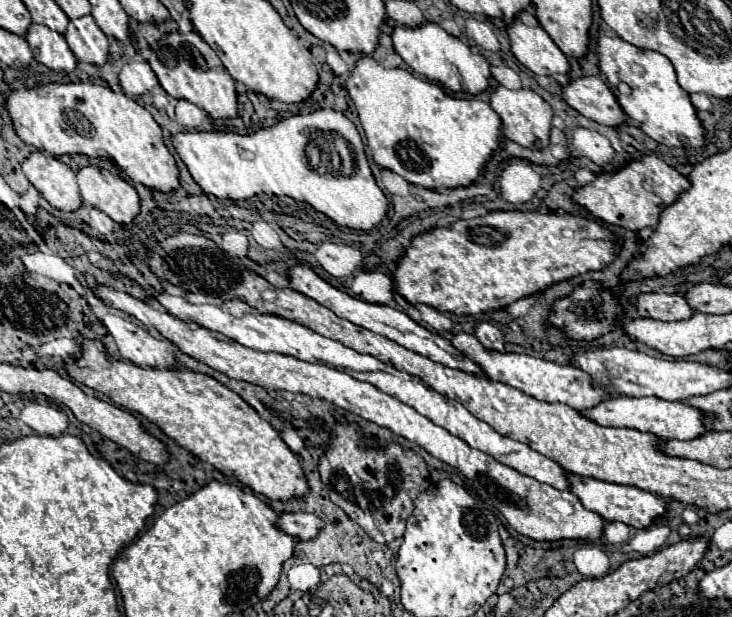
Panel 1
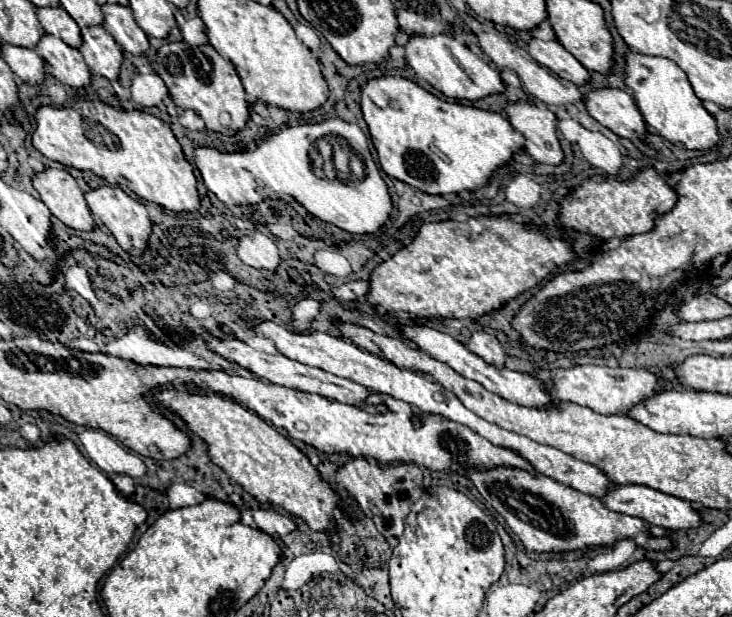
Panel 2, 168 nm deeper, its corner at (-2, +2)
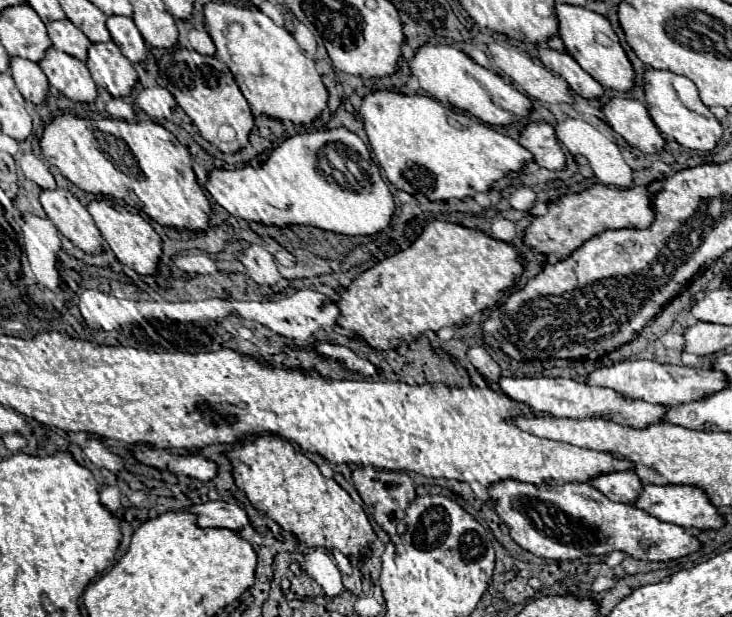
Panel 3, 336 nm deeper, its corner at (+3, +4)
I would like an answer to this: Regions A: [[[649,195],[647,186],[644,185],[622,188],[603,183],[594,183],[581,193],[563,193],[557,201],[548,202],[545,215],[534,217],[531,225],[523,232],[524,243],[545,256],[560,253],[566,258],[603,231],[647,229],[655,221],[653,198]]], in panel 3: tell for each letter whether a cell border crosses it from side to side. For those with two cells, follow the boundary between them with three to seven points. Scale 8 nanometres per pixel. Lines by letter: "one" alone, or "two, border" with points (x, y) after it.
A: one

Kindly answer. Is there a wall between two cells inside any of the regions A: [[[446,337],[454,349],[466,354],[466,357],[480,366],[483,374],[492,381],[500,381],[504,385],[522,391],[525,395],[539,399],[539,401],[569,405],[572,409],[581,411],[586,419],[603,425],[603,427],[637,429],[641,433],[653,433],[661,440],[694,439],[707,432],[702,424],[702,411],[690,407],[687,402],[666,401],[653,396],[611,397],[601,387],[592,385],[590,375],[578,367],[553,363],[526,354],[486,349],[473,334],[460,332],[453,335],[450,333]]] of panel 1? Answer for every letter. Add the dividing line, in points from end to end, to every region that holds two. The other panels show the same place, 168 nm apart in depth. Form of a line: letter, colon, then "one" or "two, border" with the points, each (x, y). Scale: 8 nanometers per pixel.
A: two, border (609, 397), (595, 404), (581, 411)

